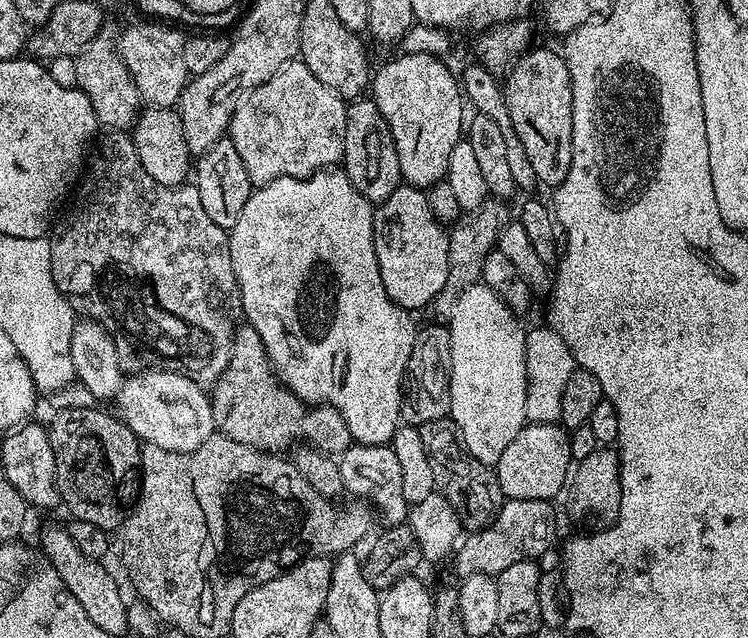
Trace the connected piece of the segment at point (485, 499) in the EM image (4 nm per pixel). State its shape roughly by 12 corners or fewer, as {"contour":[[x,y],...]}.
{"contour":[[450,418],[419,425],[434,482],[469,533],[506,499]]}

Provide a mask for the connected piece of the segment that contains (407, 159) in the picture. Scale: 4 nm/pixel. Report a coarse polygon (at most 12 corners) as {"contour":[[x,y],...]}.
{"contour":[[439,55],[375,69],[403,183],[448,175],[466,100]]}

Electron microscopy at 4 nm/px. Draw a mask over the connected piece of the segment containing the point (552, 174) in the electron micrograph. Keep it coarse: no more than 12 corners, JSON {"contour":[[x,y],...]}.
{"contour":[[526,53],[502,87],[537,181],[572,161],[572,83],[563,55]]}

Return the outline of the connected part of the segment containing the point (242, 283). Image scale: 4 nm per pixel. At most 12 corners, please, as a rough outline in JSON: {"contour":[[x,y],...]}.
{"contour":[[339,167],[230,229],[280,382],[388,444],[417,321]]}

